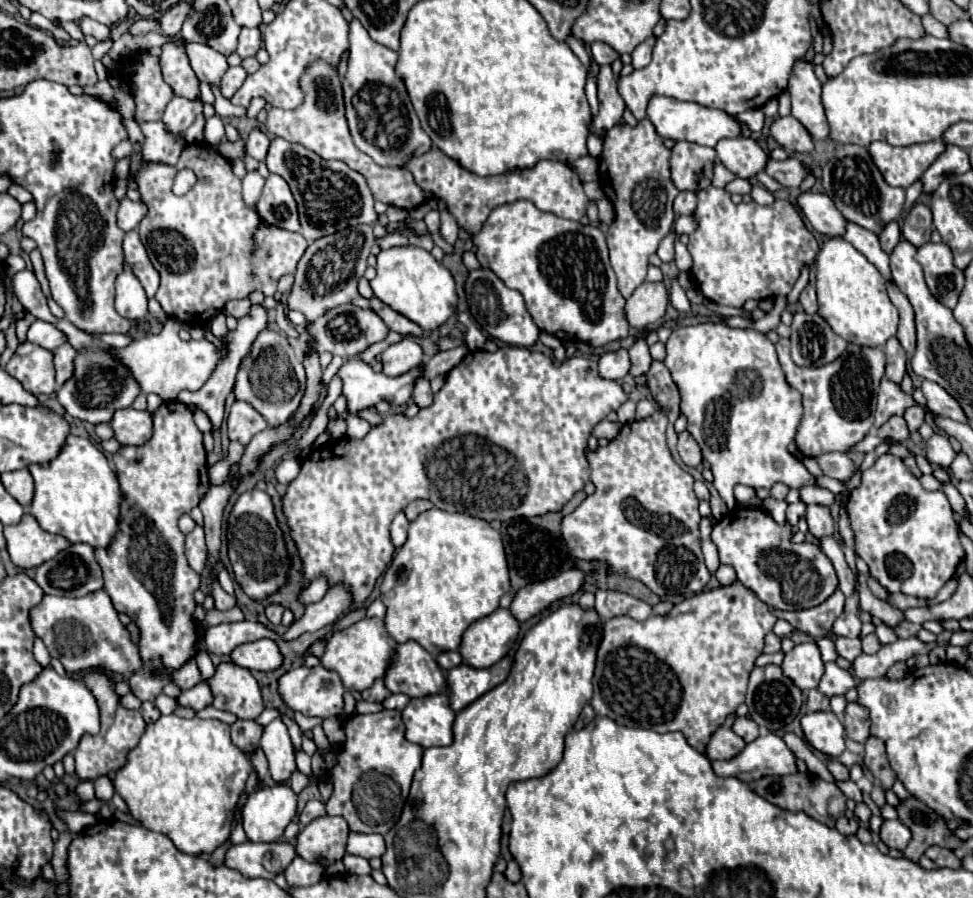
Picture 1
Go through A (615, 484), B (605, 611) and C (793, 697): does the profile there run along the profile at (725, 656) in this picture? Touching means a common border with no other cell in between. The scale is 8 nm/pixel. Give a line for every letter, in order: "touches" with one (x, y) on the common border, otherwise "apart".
A: touches (693, 595)
B: touches (629, 617)
C: touches (747, 684)

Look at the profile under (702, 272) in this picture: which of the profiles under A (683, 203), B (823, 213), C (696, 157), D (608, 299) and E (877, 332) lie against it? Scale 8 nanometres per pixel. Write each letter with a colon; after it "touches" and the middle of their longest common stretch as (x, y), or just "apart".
A: touches (696, 204)
B: touches (799, 212)
C: touches (703, 188)
D: apart
E: touches (816, 255)

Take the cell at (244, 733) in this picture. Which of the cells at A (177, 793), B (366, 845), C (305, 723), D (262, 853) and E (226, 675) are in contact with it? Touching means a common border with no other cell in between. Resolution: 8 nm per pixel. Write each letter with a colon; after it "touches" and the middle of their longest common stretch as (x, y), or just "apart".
A: touches (235, 743)
B: apart
C: apart
D: apart
E: touches (246, 719)

